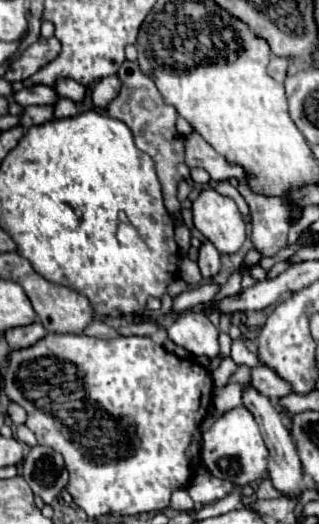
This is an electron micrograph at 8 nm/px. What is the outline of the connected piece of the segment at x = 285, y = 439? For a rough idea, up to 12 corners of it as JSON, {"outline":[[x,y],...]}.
{"outline":[[246,387],[242,403],[270,449],[268,477],[284,495],[300,495],[302,467],[282,415]]}

